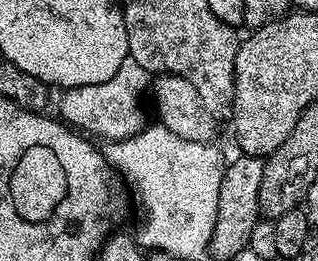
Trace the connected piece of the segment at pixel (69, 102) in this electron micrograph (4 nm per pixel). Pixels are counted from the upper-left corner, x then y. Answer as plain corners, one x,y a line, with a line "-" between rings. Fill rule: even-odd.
125,58
111,80
105,80
102,84
79,85
64,89
58,115
66,125
86,135
103,138
105,142
129,139
137,135
147,124
140,106
141,98
144,92
146,95
150,84
150,71
143,69
134,58

